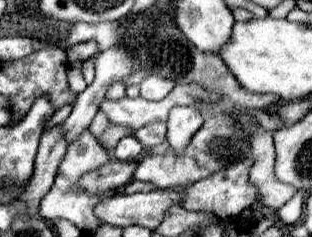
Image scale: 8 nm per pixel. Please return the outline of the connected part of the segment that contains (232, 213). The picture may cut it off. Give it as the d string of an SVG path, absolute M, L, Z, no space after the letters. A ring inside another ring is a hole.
M243 157L243 159L237 159L235 163L223 167L221 171L213 173L211 177L205 177L205 179L189 185L185 189L185 201L181 201L181 205L187 211L207 211L207 213L213 213L213 215L217 215L223 221L237 219L239 213L243 209L247 209L247 207L253 207L253 203L259 197L259 191L249 181L249 167L251 165L253 165L253 159L251 157Z

